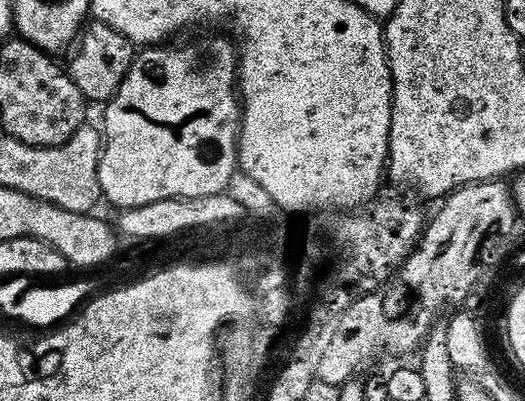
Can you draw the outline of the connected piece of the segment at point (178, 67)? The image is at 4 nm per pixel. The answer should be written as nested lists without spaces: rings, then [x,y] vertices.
[[[227,34],[200,35],[197,39],[188,39],[185,43],[169,45],[148,45],[132,60],[130,69],[116,91],[116,95],[109,99],[104,111],[104,127],[102,126],[102,150],[100,152],[100,194],[105,200],[116,206],[116,209],[126,207],[141,207],[150,201],[163,199],[177,199],[178,197],[202,197],[203,195],[218,195],[225,190],[224,187],[232,179],[232,174],[237,174],[238,160],[236,149],[240,138],[240,117],[242,104],[238,94],[238,51],[233,40]]]

